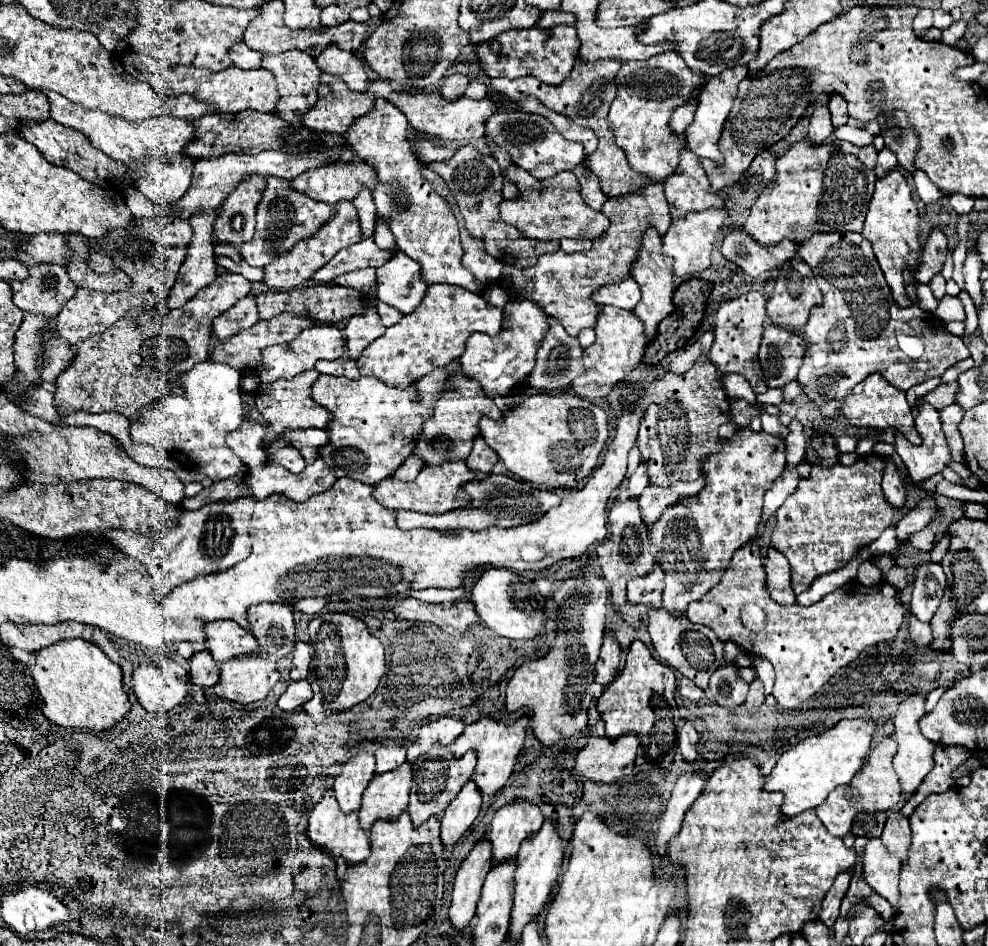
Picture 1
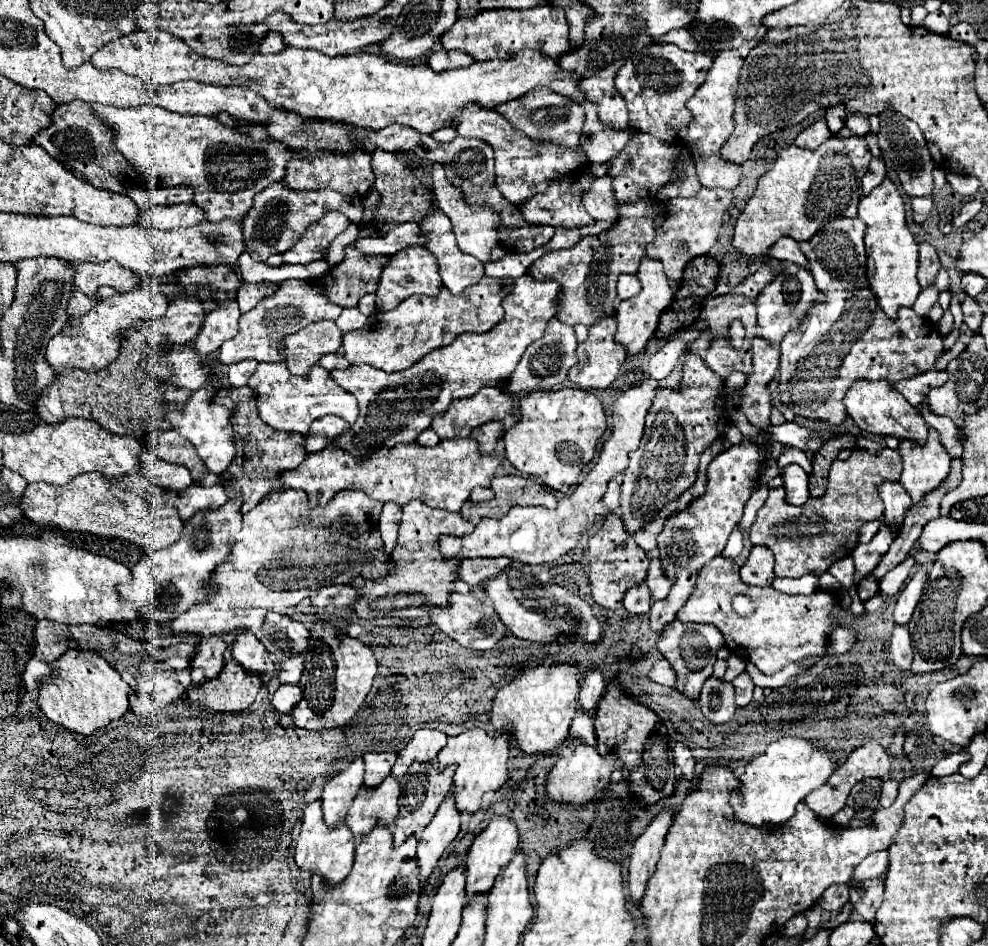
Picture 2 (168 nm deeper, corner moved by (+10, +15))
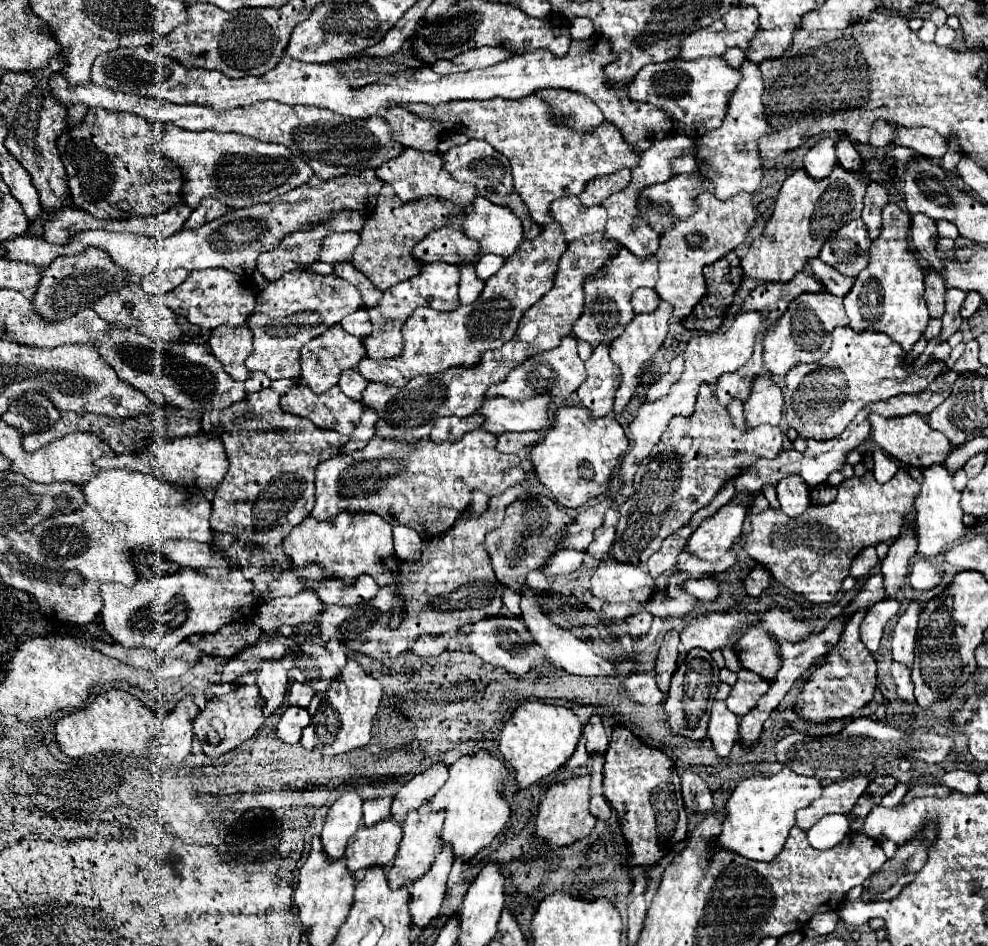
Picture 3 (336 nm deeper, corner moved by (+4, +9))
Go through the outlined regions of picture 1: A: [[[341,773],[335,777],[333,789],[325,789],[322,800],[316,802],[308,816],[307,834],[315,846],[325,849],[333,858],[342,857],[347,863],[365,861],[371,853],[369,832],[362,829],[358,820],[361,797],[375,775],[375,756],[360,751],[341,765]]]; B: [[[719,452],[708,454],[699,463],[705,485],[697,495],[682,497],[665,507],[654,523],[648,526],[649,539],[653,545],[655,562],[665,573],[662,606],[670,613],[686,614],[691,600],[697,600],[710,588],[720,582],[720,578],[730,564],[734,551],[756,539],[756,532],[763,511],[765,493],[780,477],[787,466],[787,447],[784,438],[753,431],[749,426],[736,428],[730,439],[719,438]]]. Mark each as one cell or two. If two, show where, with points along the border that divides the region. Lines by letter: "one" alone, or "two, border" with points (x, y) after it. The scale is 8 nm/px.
A: two, border (333, 789), (333, 795), (343, 811), (358, 810)
B: one

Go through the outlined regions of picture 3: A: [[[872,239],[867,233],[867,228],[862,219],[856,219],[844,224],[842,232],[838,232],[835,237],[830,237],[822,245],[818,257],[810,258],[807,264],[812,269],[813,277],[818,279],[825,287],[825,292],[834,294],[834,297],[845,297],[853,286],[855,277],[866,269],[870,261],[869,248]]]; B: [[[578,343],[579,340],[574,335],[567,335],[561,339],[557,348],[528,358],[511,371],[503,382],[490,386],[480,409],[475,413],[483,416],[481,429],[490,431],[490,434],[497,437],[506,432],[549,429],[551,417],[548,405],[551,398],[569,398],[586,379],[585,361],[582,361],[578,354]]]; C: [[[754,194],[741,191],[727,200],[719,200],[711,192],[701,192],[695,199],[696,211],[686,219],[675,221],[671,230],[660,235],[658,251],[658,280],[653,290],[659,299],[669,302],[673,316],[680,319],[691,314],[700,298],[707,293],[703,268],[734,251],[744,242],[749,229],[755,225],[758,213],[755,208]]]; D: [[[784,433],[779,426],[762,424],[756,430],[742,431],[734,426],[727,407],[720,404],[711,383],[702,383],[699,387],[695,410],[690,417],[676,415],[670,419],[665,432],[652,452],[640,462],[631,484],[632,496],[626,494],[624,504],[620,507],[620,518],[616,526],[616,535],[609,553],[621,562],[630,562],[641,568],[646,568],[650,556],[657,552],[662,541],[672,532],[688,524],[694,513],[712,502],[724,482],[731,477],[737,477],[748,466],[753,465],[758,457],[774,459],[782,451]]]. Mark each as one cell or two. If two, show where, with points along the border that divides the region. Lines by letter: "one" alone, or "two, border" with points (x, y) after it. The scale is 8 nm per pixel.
A: two, border (817, 258), (841, 273), (854, 278)
B: two, border (485, 398), (502, 395), (508, 399), (516, 400), (545, 394), (550, 399)
C: one
D: one

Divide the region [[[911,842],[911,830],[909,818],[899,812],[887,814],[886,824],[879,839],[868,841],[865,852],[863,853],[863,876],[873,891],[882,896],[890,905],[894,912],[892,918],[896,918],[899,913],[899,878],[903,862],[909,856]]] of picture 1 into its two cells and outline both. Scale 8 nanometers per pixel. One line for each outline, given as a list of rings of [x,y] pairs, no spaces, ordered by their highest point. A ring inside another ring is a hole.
[[[899,812],[887,814],[886,824],[879,839],[888,853],[895,855],[900,862],[907,861],[911,842],[909,818]]]
[[[882,840],[868,841],[863,853],[863,876],[871,889],[892,905],[892,918],[896,918],[899,913],[899,878],[902,865],[900,859],[883,847]]]

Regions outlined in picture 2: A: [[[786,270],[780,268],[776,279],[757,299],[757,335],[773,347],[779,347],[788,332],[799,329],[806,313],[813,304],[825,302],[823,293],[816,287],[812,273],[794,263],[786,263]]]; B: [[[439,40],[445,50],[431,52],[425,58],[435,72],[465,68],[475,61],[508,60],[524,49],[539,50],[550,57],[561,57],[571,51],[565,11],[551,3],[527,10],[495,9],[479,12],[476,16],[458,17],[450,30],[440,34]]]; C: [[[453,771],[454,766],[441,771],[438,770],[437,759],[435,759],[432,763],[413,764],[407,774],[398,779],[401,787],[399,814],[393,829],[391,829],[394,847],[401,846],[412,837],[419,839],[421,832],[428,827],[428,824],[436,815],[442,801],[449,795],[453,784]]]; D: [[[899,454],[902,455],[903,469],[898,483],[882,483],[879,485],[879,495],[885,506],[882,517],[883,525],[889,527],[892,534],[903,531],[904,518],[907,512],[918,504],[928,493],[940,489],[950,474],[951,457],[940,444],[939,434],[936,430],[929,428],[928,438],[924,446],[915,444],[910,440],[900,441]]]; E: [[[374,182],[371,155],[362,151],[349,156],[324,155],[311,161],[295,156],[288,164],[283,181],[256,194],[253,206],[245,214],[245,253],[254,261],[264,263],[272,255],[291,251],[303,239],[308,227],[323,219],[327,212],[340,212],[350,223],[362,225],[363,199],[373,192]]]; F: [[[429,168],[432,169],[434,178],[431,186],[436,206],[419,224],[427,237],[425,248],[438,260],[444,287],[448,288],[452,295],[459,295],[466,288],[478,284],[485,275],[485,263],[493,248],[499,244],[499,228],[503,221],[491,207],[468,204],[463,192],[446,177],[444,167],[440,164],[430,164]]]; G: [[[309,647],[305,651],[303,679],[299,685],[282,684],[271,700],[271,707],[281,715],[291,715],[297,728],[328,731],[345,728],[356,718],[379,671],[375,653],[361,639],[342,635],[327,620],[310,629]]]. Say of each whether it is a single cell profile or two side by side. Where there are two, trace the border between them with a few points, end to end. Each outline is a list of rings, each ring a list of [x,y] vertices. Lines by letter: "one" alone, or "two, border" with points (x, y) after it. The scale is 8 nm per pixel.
A: one
B: two, border (445, 50), (465, 50), (475, 60)
C: one
D: two, border (899, 480), (899, 483), (913, 503)
E: two, border (283, 181), (292, 190), (328, 188), (362, 199)
F: two, border (435, 206), (449, 220), (457, 247), (461, 251), (477, 257), (484, 263)
G: two, border (299, 685), (301, 698), (291, 710), (291, 714)

